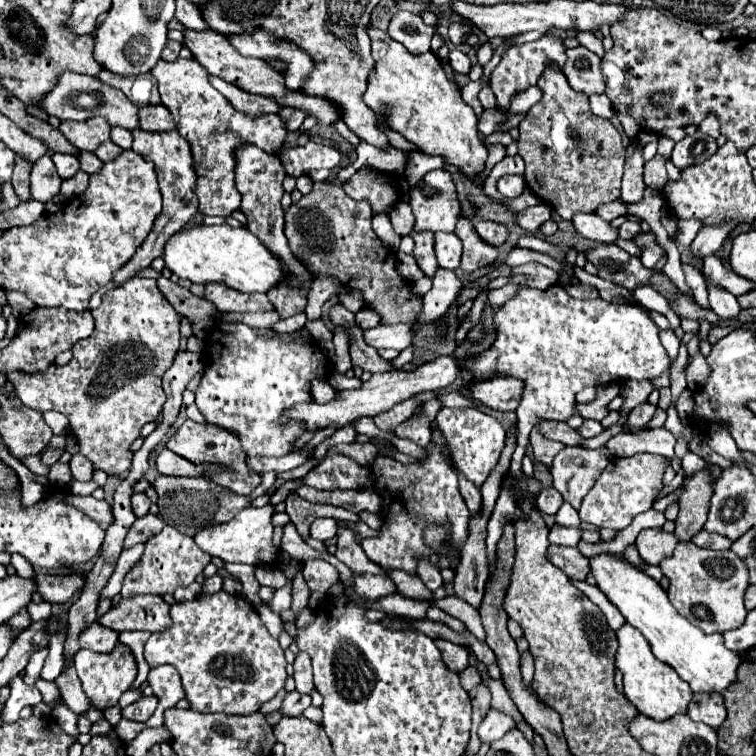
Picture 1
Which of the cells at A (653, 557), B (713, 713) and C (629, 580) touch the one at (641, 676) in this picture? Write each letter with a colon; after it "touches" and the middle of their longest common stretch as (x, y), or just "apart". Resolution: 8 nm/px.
A: apart
B: touches (689, 702)
C: touches (658, 658)

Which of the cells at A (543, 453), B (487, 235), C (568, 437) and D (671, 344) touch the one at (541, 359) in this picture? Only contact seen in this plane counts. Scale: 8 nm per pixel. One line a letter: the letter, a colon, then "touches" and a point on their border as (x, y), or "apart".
A: touches (529, 435)
B: apart
C: touches (552, 420)
D: touches (664, 348)

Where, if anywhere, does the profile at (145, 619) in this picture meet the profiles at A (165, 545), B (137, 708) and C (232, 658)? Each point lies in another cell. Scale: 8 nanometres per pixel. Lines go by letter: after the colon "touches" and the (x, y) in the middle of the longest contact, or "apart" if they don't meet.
A: touches (141, 594)
B: apart
C: touches (169, 624)

